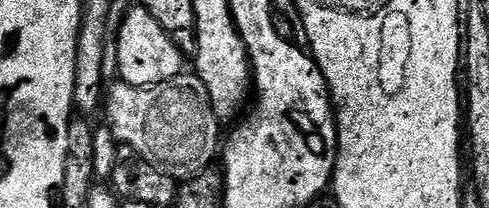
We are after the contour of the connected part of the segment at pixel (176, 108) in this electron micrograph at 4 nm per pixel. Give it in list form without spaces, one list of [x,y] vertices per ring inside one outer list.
[[[183,72],[162,84],[150,85],[148,88],[132,87],[123,80],[113,81],[107,87],[104,96],[105,112],[107,125],[119,143],[133,148],[146,161],[152,162],[175,180],[187,180],[198,175],[211,165],[209,163],[213,158],[215,161],[217,157],[220,148],[220,121],[212,110],[207,87],[195,73]]]

